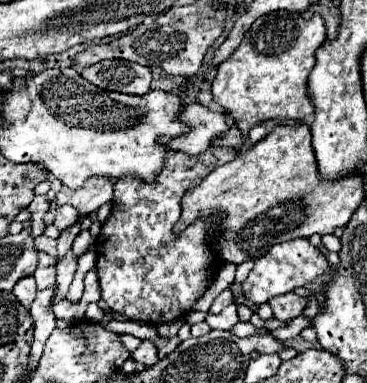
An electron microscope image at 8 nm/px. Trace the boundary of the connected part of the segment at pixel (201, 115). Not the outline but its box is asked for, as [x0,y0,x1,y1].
[158,104,228,156]

